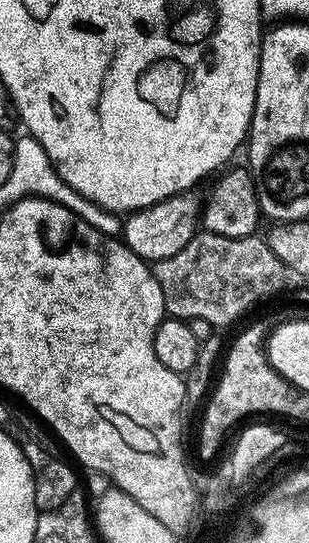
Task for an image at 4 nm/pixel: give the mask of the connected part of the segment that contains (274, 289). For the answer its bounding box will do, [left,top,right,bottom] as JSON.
[152,232,292,328]

